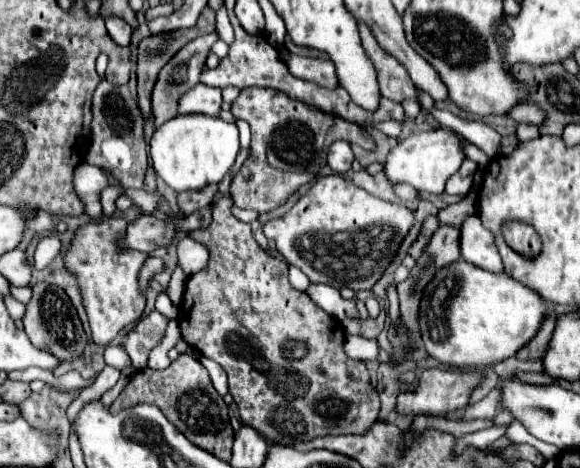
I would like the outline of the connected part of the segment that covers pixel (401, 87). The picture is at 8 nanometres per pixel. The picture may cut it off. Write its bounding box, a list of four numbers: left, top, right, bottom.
[358,23,420,105]

